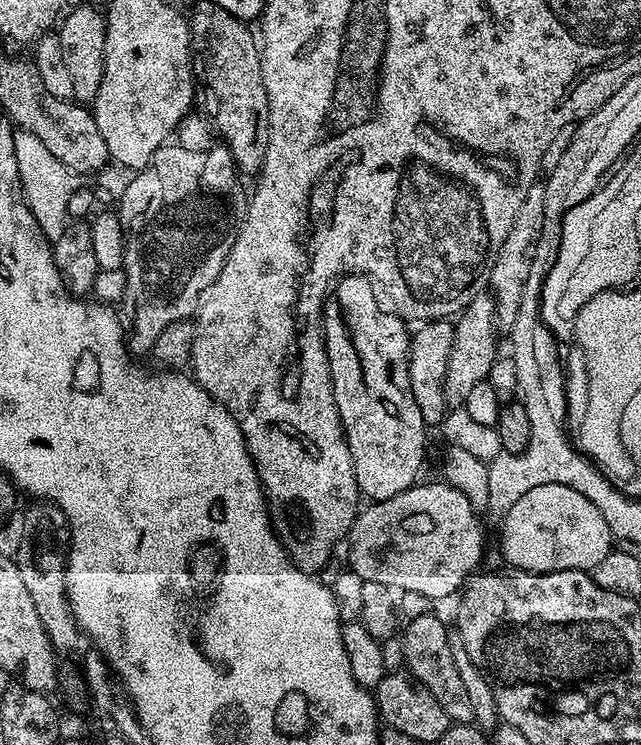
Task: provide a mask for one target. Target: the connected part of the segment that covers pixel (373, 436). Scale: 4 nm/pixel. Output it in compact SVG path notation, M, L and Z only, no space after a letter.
M345 274L335 281L334 287L329 291L324 301L324 349L328 355L328 369L332 375L334 402L340 415L340 421L344 423L344 440L350 446L356 484L360 487L361 497L368 499L369 496L369 501L372 502L394 498L394 494L402 494L417 483L419 476L416 475L419 474L420 467L424 464L424 431L426 431L422 410L418 410L418 402L414 402L414 394L410 390L410 370L408 369L410 328L407 328L409 325L395 311L387 310L388 312L384 312L383 306L380 305L381 297L378 292L378 297L376 297L375 291L377 292L377 289L369 277L363 274Z

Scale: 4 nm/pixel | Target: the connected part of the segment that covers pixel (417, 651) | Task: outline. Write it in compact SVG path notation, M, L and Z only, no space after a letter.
M431 611L424 612L420 616L411 617L403 625L402 639L405 646L403 667L422 686L426 686L430 694L434 694L438 706L446 710L449 721L457 724L471 724L474 714L470 710L470 698L466 698L466 686L462 686L462 677L454 666L453 637L448 636L447 626L438 617L432 615Z

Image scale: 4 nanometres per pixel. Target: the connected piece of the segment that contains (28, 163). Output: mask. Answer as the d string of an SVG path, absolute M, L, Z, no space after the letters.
M17 129L14 136L14 152L18 161L20 188L23 190L24 200L35 222L39 225L45 237L55 242L64 233L68 225L67 206L73 192L82 186L79 173L62 165L58 158L51 154L34 134Z

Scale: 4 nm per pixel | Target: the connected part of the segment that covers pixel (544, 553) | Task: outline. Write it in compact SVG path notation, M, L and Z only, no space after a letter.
M534 486L527 494L522 494L508 512L503 513L504 525L500 528L500 552L509 569L521 572L557 572L558 570L578 570L588 572L606 554L614 550L614 537L606 518L602 518L598 506L590 502L578 490L570 490L570 486Z

